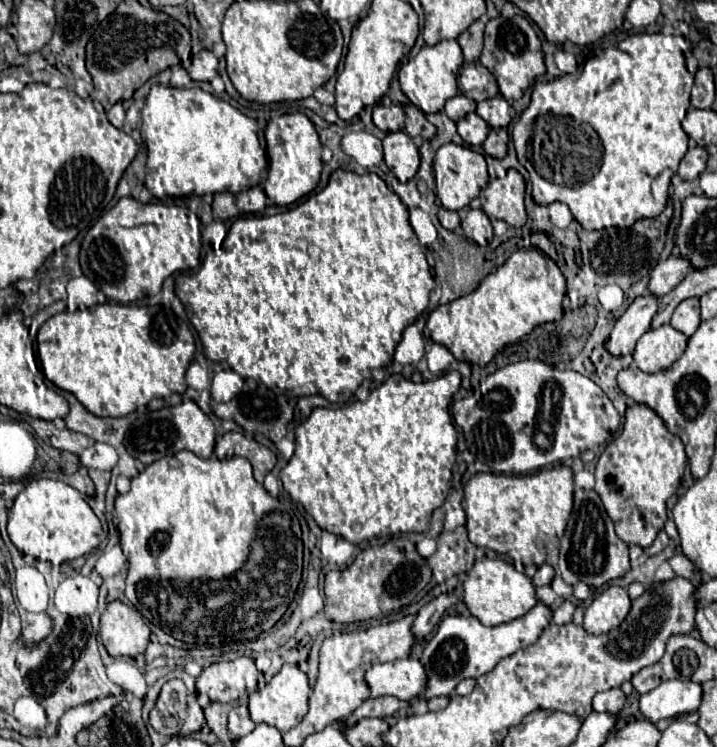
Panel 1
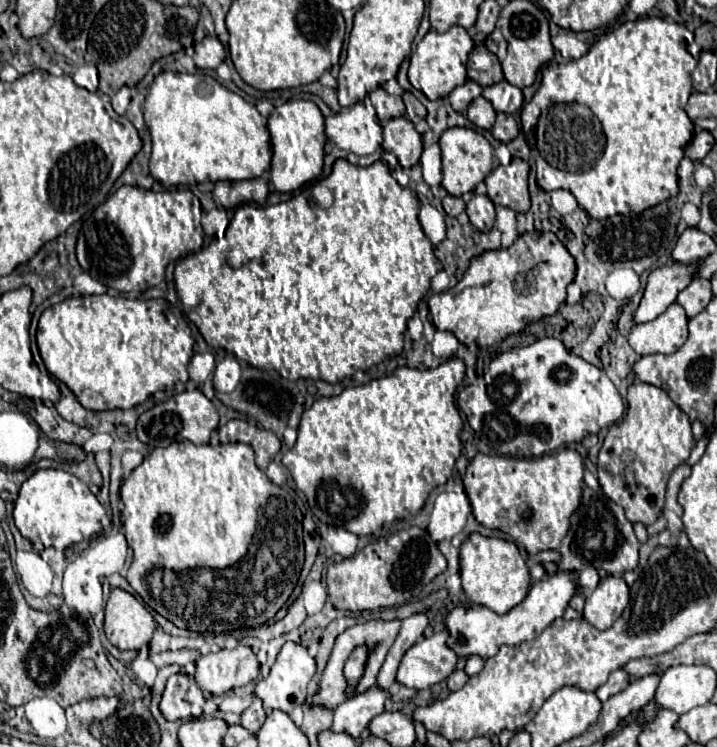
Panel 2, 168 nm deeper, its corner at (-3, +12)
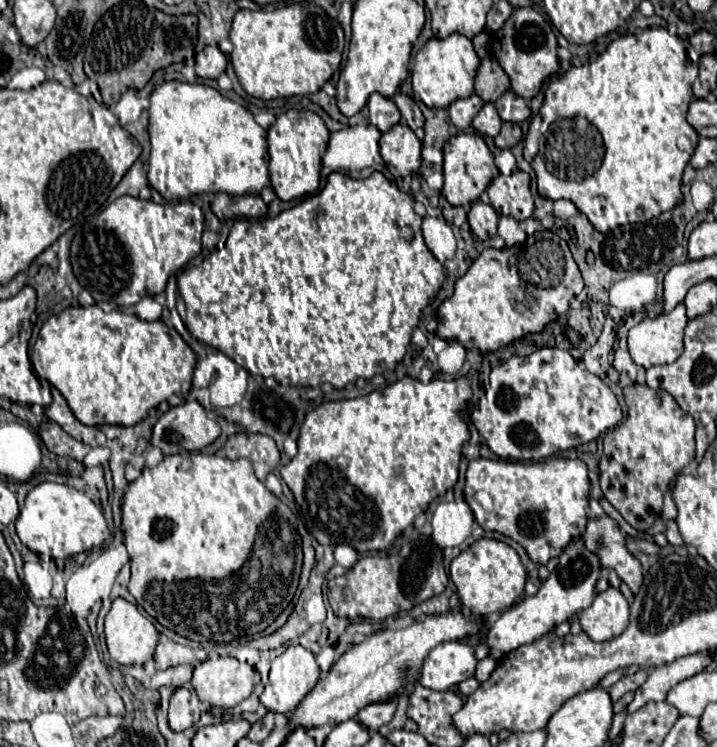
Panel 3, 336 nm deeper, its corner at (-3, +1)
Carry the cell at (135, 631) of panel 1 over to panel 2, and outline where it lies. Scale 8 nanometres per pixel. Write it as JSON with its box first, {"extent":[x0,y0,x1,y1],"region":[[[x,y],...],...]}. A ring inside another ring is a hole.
{"extent":[104,588,156,650],"region":[[[114,588],[104,611],[104,631],[110,644],[120,650],[140,650],[150,642],[156,620],[132,594]]]}

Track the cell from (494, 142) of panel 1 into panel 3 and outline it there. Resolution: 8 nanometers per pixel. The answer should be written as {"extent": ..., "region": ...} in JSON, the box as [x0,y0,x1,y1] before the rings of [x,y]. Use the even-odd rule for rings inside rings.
{"extent":[494,123,522,149],"region":[[[504,123],[502,131],[494,137],[494,145],[500,149],[512,149],[522,139],[522,129],[516,123]]]}

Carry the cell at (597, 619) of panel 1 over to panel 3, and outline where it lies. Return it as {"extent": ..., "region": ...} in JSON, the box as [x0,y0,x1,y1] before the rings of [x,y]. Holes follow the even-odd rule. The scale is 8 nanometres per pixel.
{"extent":[580,587,630,641],"region":[[[608,587],[604,593],[596,595],[596,599],[592,601],[592,605],[588,609],[584,609],[580,613],[580,625],[592,641],[608,641],[608,639],[618,637],[624,631],[624,627],[628,625],[628,613],[630,613],[628,611],[628,601],[620,593],[620,589]]]}

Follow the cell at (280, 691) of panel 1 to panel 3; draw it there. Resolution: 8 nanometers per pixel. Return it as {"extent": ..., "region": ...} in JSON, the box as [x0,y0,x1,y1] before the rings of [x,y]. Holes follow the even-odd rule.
{"extent":[260,645,320,713],"region":[[[290,645],[280,657],[272,661],[270,681],[264,687],[264,693],[260,695],[260,703],[272,713],[290,713],[308,695],[308,691],[312,691],[312,687],[318,683],[318,677],[320,677],[320,667],[314,655],[300,645]]]}

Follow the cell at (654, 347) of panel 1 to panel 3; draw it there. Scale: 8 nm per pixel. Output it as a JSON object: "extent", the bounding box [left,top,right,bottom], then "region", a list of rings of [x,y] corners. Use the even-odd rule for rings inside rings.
{"extent":[628,303,686,369],"region":[[[680,303],[670,313],[656,315],[632,327],[628,333],[628,349],[634,363],[644,369],[674,363],[684,351],[686,323],[686,309]]]}

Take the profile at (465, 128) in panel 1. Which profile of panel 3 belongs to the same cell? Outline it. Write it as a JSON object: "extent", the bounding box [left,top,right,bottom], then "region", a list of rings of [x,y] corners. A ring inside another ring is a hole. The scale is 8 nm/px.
{"extent":[472,103,502,137],"region":[[[486,103],[480,113],[474,117],[472,127],[480,133],[480,135],[488,135],[488,137],[496,137],[500,133],[502,127],[502,119],[496,113],[494,103]]]}

